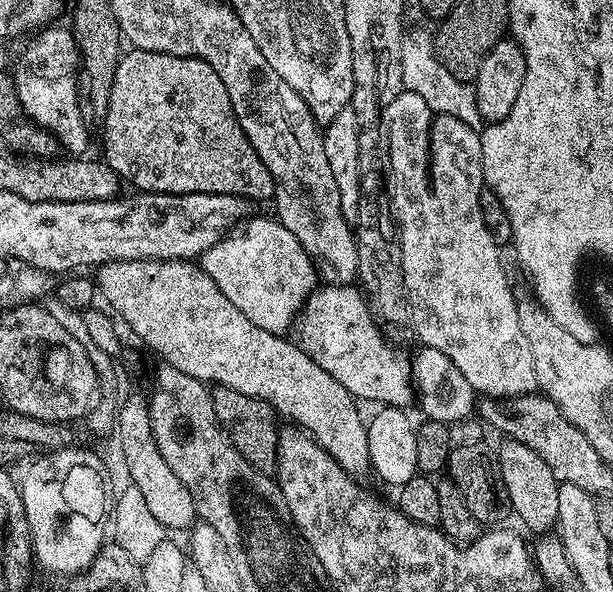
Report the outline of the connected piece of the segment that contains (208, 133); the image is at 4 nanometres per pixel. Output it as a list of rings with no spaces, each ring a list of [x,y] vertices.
[[[135,49],[122,53],[115,68],[115,84],[111,84],[103,122],[103,160],[122,183],[130,182],[134,191],[146,194],[230,194],[248,198],[254,204],[273,197],[271,172],[267,172],[243,128],[239,128],[239,120],[231,108],[231,96],[227,96],[227,88],[223,80],[219,80],[219,72],[202,58]]]

